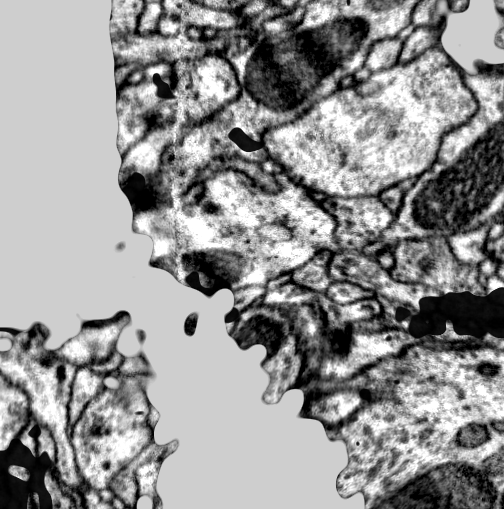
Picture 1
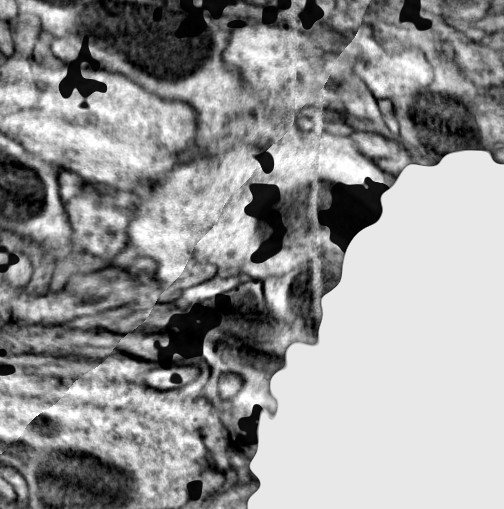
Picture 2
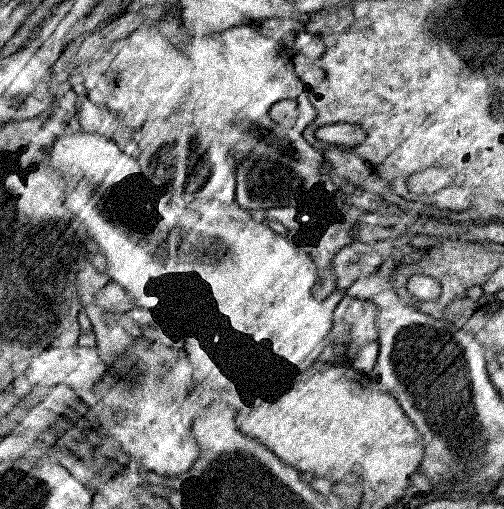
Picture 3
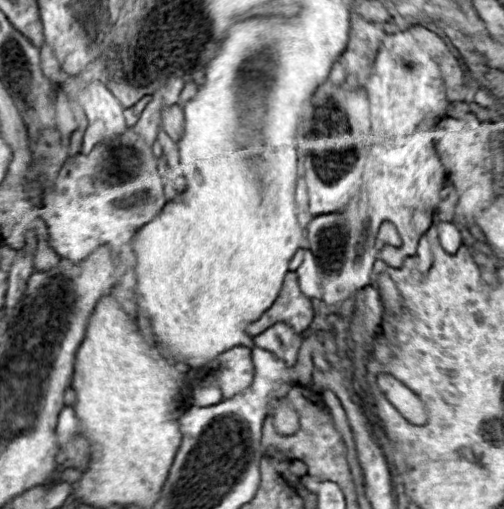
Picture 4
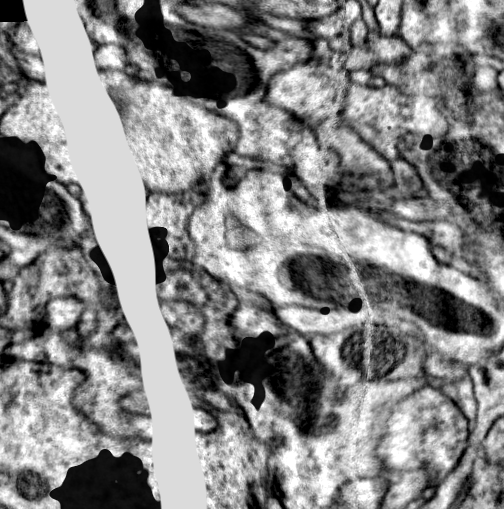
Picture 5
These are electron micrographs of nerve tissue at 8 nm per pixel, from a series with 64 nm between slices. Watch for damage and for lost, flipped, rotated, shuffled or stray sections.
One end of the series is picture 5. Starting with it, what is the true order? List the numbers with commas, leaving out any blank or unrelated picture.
5, 1, 2, 3, 4

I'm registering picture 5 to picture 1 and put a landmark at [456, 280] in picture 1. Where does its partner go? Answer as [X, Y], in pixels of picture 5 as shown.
[33, 285]

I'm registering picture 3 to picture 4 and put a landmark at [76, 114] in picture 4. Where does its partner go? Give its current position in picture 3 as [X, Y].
[51, 392]

